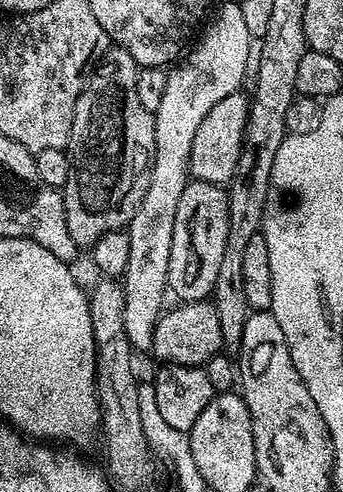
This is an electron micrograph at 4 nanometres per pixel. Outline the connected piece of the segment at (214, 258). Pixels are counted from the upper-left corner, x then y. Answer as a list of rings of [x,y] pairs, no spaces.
[[[190,180],[183,195],[179,195],[179,207],[175,207],[175,232],[171,235],[171,259],[168,263],[168,288],[178,296],[180,302],[197,302],[208,300],[213,293],[216,276],[219,275],[220,261],[223,259],[223,247],[227,247],[227,223],[229,222],[229,194],[220,185],[212,185],[206,181]]]

